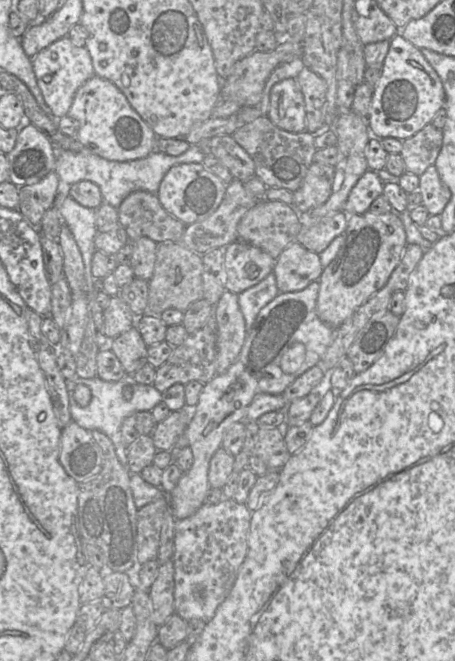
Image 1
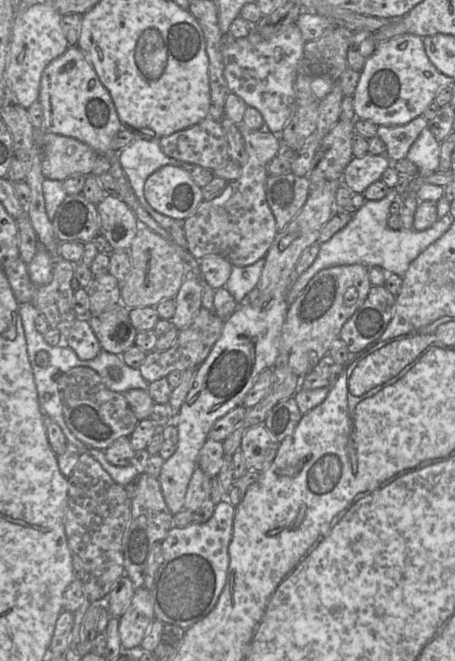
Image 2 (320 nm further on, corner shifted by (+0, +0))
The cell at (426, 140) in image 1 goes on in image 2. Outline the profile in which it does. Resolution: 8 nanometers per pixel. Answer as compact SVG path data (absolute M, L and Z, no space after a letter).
M418 116L405 125L377 127L377 136L386 144L387 157L393 161L405 159L407 154L424 128L428 120Z

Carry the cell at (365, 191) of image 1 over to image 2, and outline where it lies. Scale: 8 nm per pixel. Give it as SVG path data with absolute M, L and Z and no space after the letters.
M367 153L362 157L353 157L344 170L342 183L353 192L362 194L372 183L381 180L382 174L390 166L392 166L392 162L385 154Z

